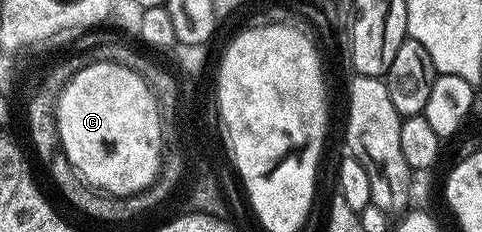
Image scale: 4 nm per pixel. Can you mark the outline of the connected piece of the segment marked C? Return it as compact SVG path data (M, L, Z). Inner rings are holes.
M118 61L94 63L73 74L70 82L62 86L54 111L61 152L82 181L111 197L130 196L147 189L157 179L162 165L161 111L158 98L141 72L126 65Z

